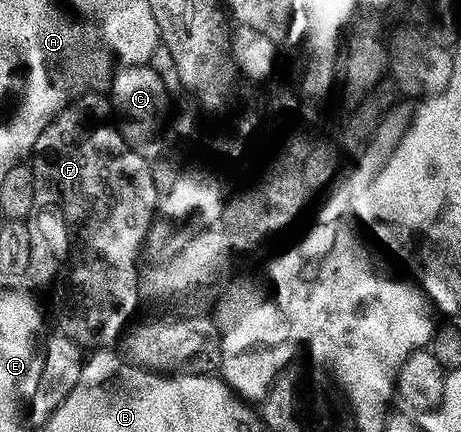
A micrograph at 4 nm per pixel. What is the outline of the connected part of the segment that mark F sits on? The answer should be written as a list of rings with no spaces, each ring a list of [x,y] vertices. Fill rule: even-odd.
[[[93,91],[85,93],[84,96],[75,98],[72,104],[67,105],[51,123],[38,135],[38,143],[30,157],[30,166],[34,177],[34,203],[30,211],[27,223],[30,231],[30,263],[26,274],[27,280],[32,280],[42,292],[48,296],[52,304],[52,313],[56,316],[55,328],[66,334],[74,343],[78,343],[85,351],[107,349],[115,346],[115,341],[121,340],[122,334],[129,328],[131,317],[135,315],[136,308],[142,304],[140,290],[138,288],[141,280],[141,270],[136,270],[140,265],[140,253],[145,252],[148,233],[152,229],[152,223],[158,216],[158,190],[154,183],[152,165],[149,158],[132,149],[128,140],[120,133],[117,118],[114,116],[114,105],[103,92]]]

